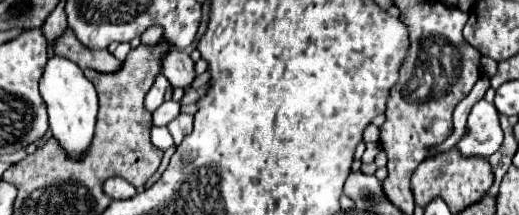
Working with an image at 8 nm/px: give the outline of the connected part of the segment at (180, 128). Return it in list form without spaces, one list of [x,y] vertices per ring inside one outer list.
[[[179,113],[179,115],[177,115],[177,119],[173,119],[173,123],[169,123],[169,125],[167,125],[167,129],[169,129],[169,133],[173,135],[175,145],[179,145],[179,143],[183,141],[183,137],[185,137],[185,135],[189,135],[189,133],[191,133],[191,129],[193,129],[193,115]]]

